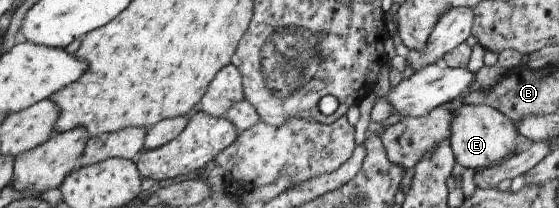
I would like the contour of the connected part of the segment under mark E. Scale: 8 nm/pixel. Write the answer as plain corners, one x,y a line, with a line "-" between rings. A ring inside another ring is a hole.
463,104
453,111
450,122
450,143
455,161
464,167
476,169
477,167
488,167
494,161
508,159
516,155
520,135
514,125
514,121
508,119
495,107
483,104

